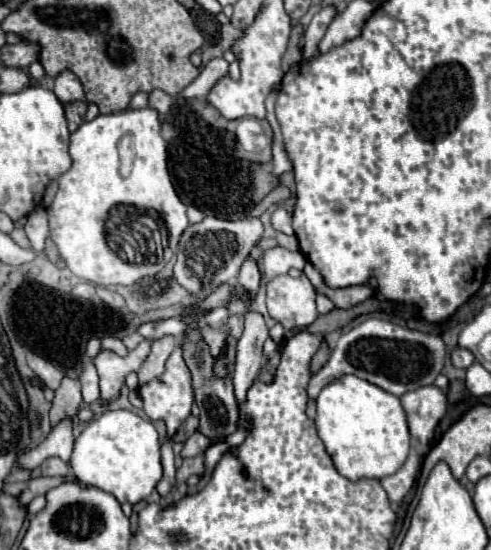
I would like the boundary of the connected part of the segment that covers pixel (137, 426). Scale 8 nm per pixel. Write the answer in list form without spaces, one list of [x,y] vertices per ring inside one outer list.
[[[115,409],[97,415],[83,427],[75,439],[69,465],[81,483],[115,495],[119,503],[137,503],[149,497],[163,477],[159,447],[159,435],[151,421],[145,421],[127,409]]]

